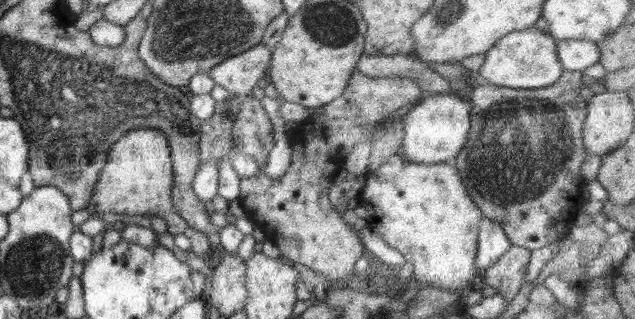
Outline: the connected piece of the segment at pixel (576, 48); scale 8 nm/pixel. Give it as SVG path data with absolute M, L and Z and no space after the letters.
M564 39L557 41L557 55L565 71L583 72L600 60L596 41L590 39Z

